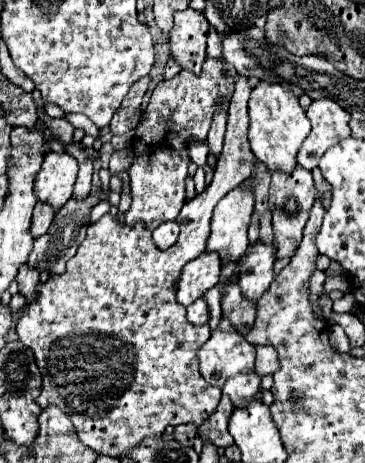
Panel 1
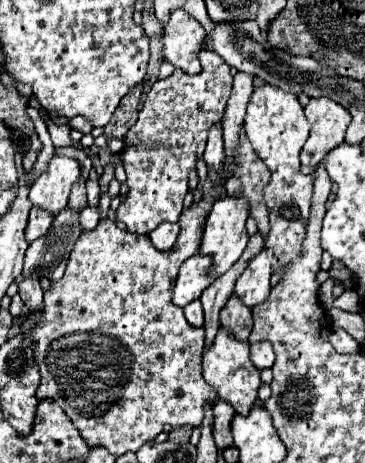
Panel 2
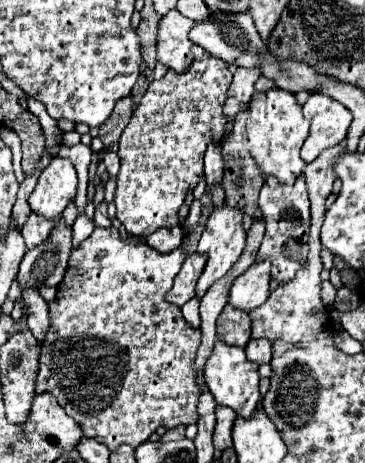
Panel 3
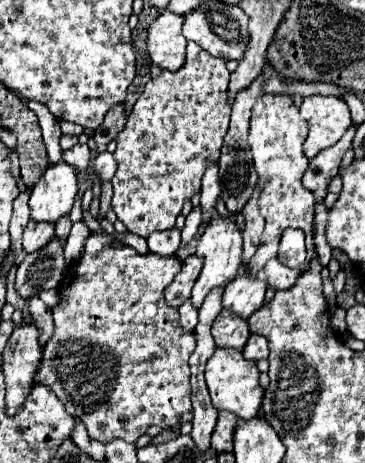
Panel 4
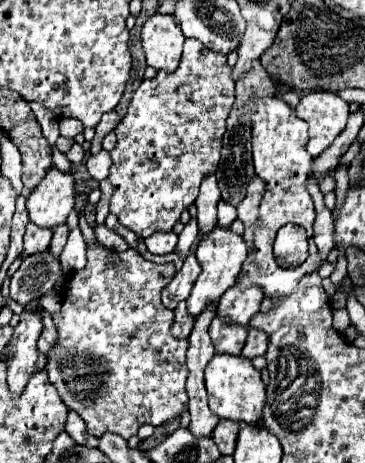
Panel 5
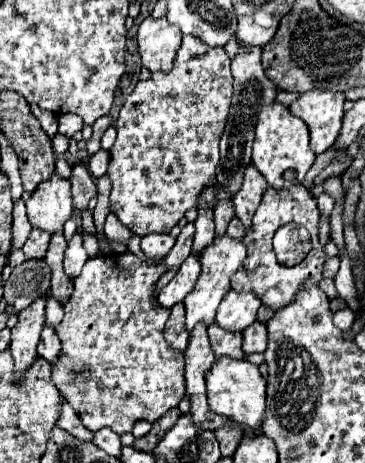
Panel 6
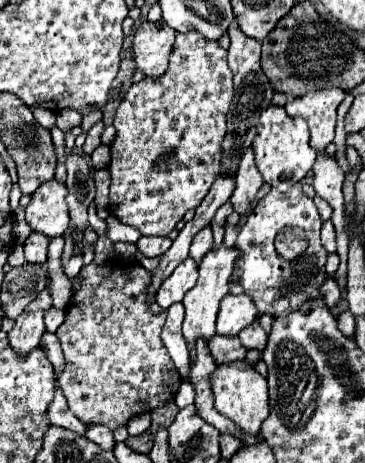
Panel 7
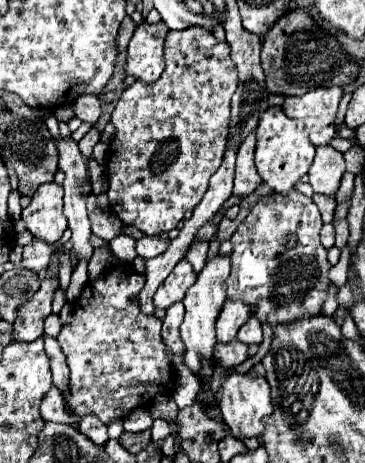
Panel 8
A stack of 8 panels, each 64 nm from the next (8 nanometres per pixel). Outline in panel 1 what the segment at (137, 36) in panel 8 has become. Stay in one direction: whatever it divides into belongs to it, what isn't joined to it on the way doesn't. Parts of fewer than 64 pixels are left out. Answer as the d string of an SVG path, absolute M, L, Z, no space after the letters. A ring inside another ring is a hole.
M192 8L174 12L174 28L170 36L172 58L194 74L202 72L202 64L206 60L206 38L210 24L202 12Z

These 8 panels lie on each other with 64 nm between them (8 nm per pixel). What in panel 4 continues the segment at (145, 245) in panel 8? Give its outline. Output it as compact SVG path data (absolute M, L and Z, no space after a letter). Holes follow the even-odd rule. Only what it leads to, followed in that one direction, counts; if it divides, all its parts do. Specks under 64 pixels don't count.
M172 228L172 230L164 230L164 232L152 232L146 240L148 240L150 252L160 254L160 256L172 256L172 254L176 254L176 250L180 246L180 230Z

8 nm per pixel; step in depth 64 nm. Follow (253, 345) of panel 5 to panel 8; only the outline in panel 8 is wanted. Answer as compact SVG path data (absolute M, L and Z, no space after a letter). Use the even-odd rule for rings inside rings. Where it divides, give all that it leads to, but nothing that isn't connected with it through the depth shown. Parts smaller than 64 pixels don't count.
M252 316L248 320L248 324L244 324L244 328L240 328L238 340L244 342L244 344L248 344L248 346L262 342L262 326L260 326L260 320L256 316Z

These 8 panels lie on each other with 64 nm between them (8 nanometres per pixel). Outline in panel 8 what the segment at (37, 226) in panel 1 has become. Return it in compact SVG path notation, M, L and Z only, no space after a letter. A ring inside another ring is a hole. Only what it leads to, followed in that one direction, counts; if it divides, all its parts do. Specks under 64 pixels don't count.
M34 238L26 248L24 248L24 260L22 264L32 270L32 272L38 272L38 274L44 274L48 264L50 264L50 258L52 258L52 246L46 244L44 240L38 240Z

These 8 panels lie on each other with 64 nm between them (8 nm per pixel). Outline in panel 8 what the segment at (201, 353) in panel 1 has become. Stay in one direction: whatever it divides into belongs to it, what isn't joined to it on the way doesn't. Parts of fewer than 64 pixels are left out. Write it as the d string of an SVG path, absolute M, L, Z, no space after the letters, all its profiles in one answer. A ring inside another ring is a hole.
M226 374L222 386L218 388L218 392L214 394L216 404L220 406L220 414L224 418L224 422L230 426L232 436L236 438L252 438L252 436L260 436L264 430L264 422L266 418L274 412L272 402L270 402L270 386L266 382L266 378L262 376L250 376L250 374Z

